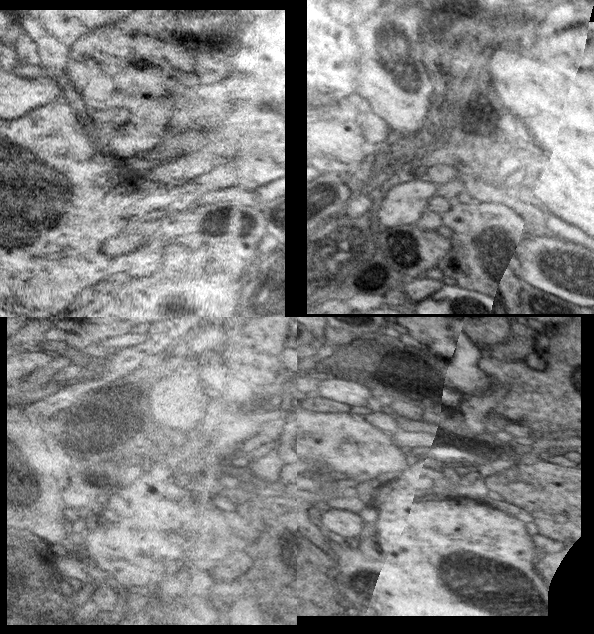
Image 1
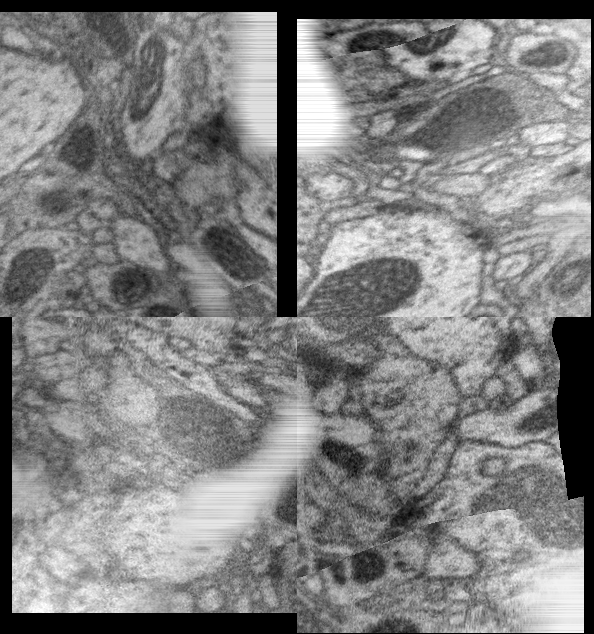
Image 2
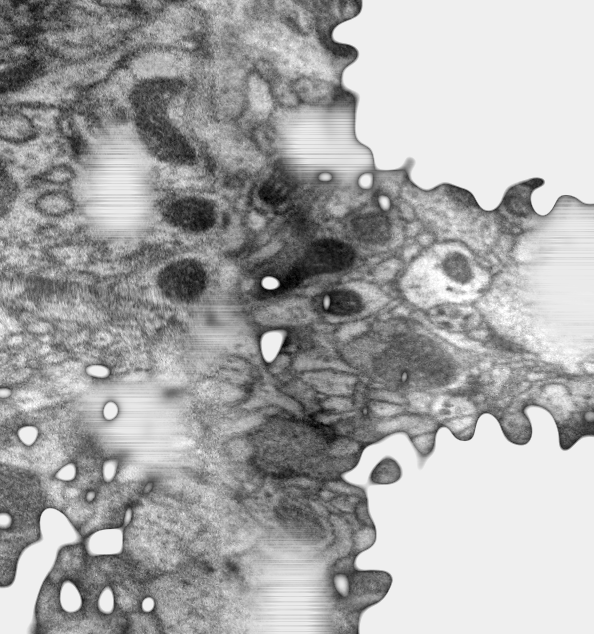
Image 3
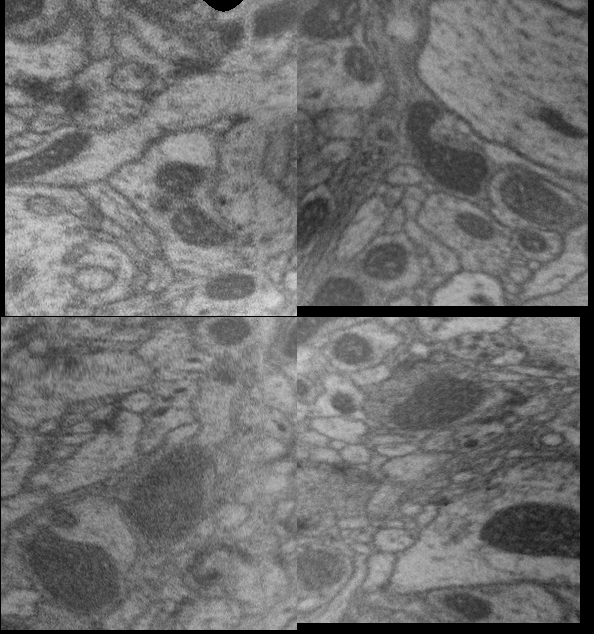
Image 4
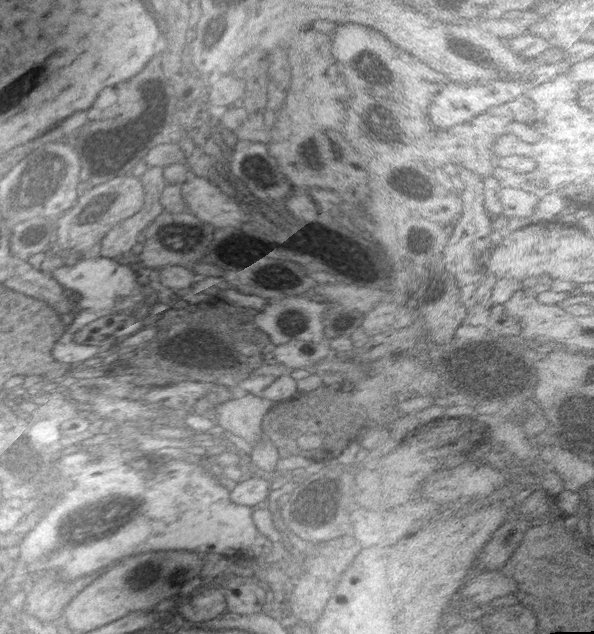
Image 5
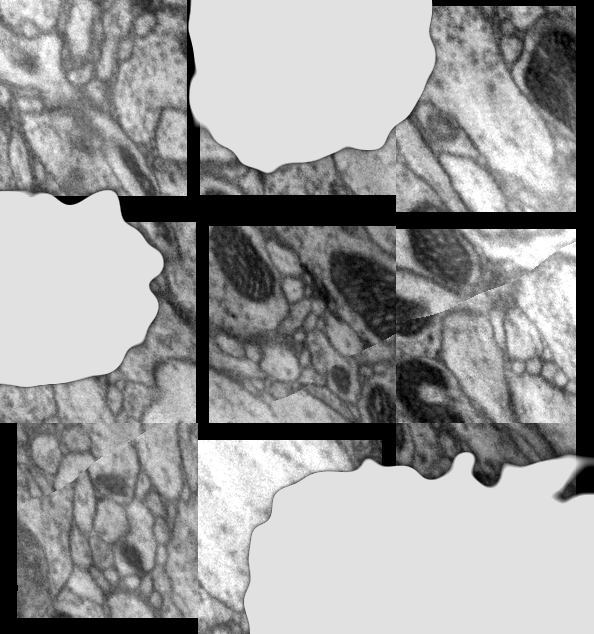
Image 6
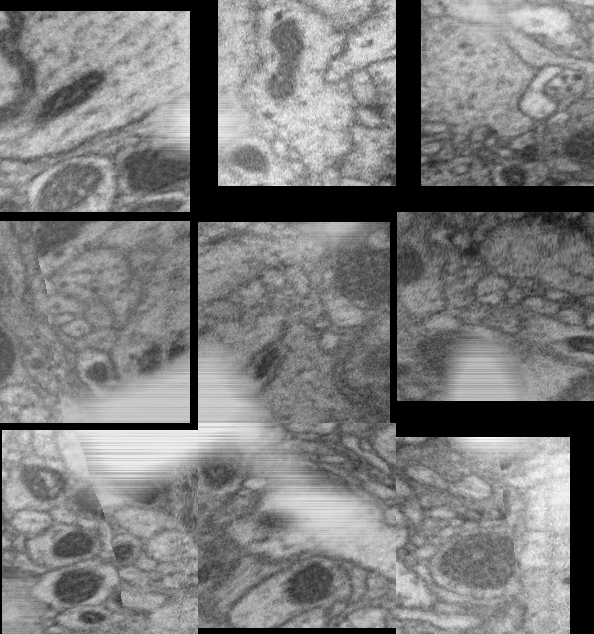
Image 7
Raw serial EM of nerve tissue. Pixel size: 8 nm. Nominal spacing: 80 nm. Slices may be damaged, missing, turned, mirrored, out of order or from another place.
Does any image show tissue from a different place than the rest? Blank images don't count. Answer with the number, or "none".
6

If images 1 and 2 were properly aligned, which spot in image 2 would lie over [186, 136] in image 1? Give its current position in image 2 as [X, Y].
[355, 477]

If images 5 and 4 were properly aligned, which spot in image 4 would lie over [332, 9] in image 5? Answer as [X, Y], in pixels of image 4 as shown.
[201, 107]

